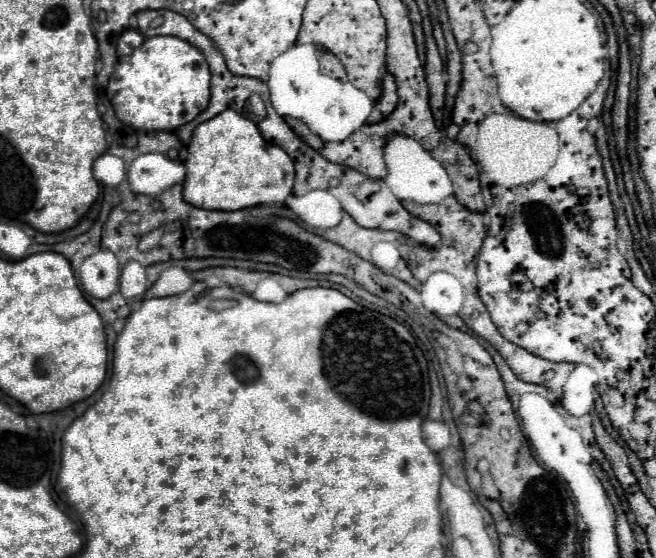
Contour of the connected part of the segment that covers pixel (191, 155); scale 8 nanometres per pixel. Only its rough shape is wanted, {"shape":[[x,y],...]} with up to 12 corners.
{"shape":[[228,109],[188,143],[200,209],[284,203],[294,163]]}

